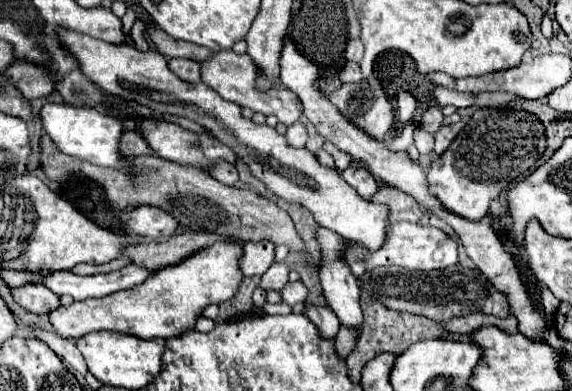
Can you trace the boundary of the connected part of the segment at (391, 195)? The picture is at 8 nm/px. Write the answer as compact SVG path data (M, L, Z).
M380 186L372 196L374 202L386 204L390 208L390 222L420 222L424 210L422 206L406 192L394 186Z

